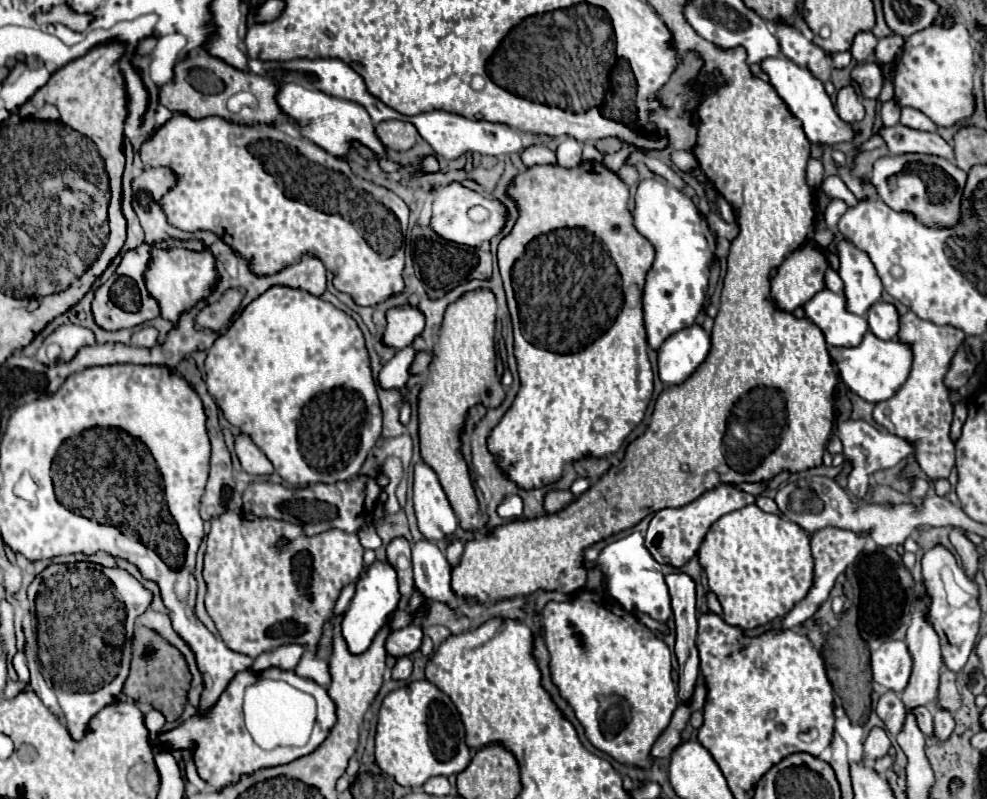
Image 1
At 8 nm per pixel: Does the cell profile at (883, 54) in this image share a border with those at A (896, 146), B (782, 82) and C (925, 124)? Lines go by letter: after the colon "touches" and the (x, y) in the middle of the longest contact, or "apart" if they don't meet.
A: apart
B: apart
C: apart

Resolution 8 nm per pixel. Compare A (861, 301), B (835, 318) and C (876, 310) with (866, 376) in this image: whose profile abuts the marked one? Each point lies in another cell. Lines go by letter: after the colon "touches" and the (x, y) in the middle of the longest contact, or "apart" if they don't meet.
A: apart
B: touches (849, 347)
C: touches (880, 337)

